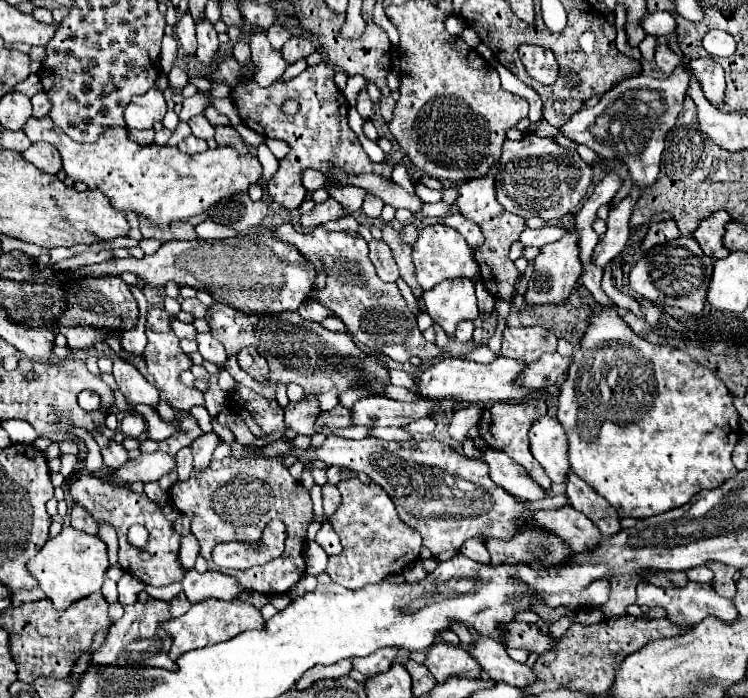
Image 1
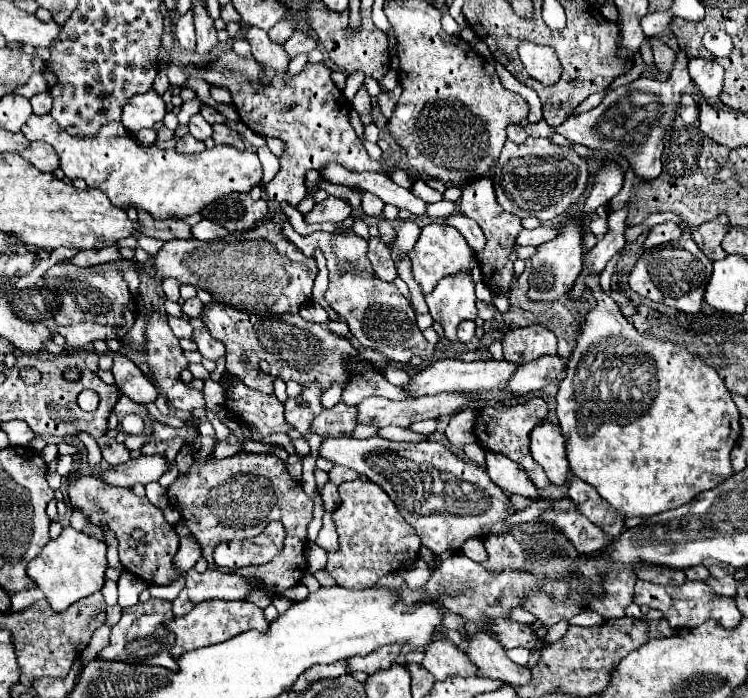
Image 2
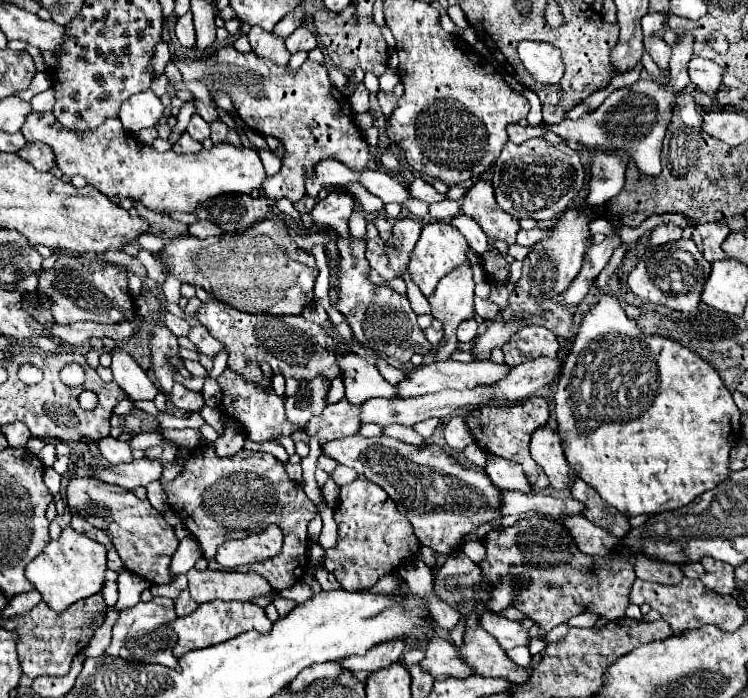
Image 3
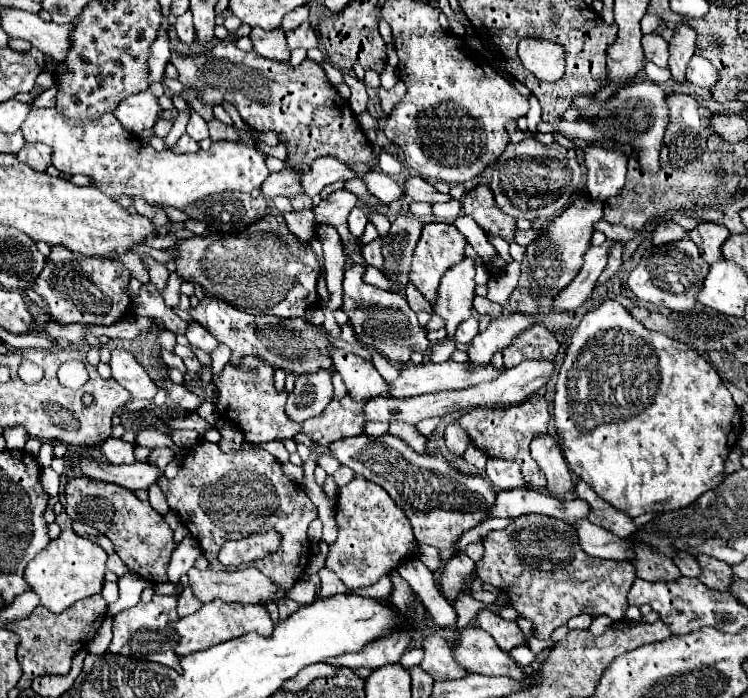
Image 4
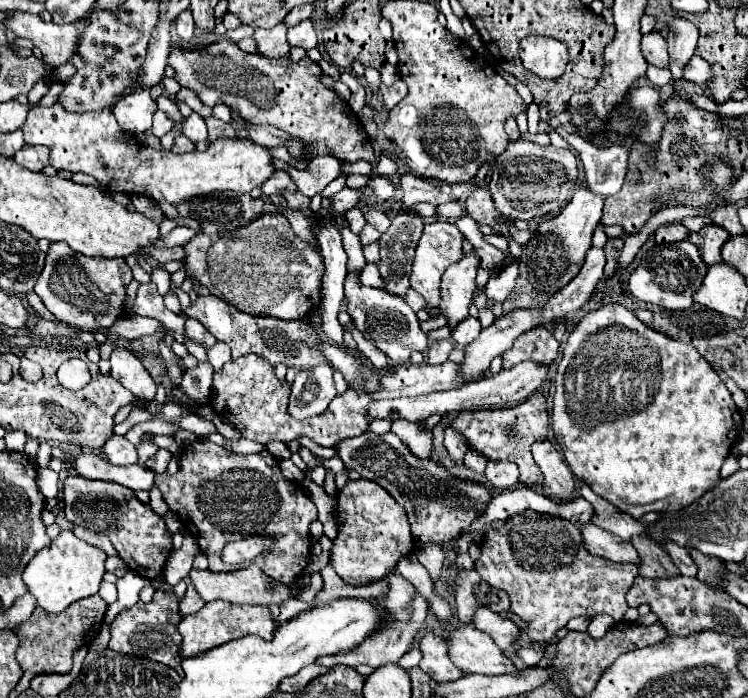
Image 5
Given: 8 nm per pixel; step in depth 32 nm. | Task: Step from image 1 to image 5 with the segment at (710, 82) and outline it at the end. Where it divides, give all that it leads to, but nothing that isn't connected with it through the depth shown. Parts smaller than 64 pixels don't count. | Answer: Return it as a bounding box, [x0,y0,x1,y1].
[684,56,712,86]

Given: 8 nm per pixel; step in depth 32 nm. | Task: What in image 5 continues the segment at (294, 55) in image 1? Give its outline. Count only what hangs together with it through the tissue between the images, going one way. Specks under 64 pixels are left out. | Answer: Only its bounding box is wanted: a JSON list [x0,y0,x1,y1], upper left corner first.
[288,20,318,48]

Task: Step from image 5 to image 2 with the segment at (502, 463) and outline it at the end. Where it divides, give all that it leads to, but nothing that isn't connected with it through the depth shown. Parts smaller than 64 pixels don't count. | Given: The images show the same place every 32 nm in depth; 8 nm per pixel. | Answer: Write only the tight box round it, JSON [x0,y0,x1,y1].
[486,452,540,500]

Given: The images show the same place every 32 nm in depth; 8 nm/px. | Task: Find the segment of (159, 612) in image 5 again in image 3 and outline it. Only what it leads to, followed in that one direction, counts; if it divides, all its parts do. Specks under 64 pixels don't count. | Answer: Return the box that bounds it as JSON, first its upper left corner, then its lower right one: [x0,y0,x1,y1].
[104,598,178,668]

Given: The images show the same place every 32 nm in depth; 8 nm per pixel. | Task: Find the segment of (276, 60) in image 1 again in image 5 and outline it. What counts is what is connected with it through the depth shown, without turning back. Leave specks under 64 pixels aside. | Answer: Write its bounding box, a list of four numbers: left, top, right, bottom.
[254,24,290,58]

